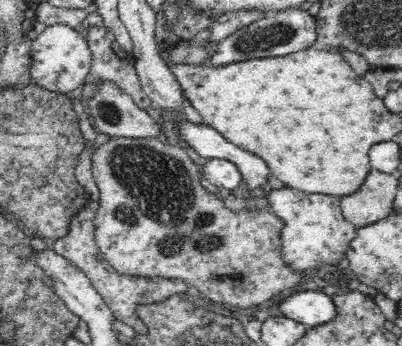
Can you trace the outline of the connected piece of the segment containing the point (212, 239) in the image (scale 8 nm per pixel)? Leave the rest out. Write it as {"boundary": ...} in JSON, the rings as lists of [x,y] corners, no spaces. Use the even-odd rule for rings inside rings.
{"boundary":[[[122,137],[108,139],[102,147],[96,146],[91,160],[94,161],[92,175],[100,187],[94,217],[95,242],[115,271],[127,276],[181,279],[192,283],[200,295],[212,301],[245,309],[266,303],[304,279],[282,261],[281,217],[268,209],[238,213],[226,209],[216,195],[200,184],[198,166],[182,148],[160,143],[160,138]]]}

